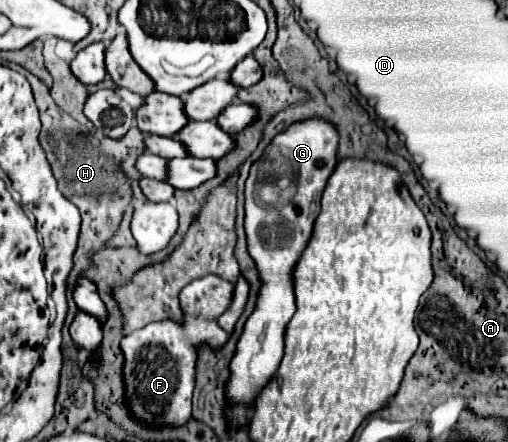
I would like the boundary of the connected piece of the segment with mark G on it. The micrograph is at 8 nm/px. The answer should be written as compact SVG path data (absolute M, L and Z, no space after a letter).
M311 118L297 122L265 148L263 156L253 162L245 182L247 250L255 260L261 288L255 310L245 322L243 334L237 342L237 352L231 360L231 378L225 392L231 404L227 412L231 426L247 422L247 412L253 406L255 396L275 374L283 358L285 328L295 314L293 270L305 250L305 244L311 240L313 224L321 210L323 188L337 164L337 142L337 132L327 120Z

